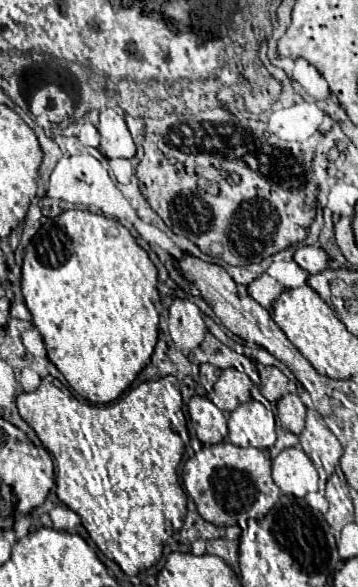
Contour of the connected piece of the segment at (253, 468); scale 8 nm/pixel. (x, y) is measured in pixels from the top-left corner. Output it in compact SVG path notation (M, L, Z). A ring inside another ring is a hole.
M227 441L217 445L207 445L187 461L183 465L183 485L189 497L195 501L199 515L217 527L239 525L241 521L247 521L247 519L263 519L269 513L269 509L277 503L281 493L271 477L271 459L261 449L237 447Z

